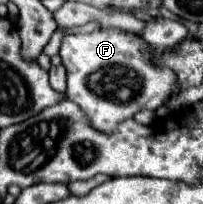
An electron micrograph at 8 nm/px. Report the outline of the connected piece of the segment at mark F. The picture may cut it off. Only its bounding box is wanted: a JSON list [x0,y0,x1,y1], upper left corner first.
[60,28,178,132]

